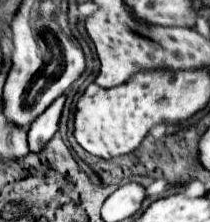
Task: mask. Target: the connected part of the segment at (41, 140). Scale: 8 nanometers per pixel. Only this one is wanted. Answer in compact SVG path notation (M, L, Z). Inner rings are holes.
M59 97L57 101L53 101L49 109L45 109L45 113L41 113L41 117L37 117L31 123L31 129L27 133L27 143L31 153L39 153L49 143L49 139L57 133L57 123L61 117L63 103L65 103L65 97Z

